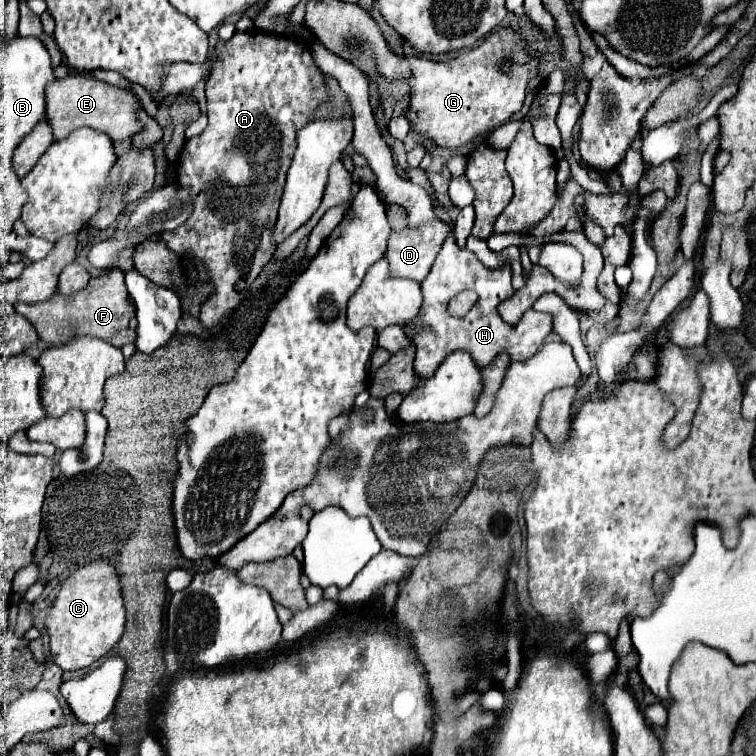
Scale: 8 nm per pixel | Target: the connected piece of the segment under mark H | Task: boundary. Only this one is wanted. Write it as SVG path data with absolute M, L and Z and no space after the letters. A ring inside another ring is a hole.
M453 233L445 237L445 243L441 251L437 253L437 259L421 283L425 303L415 317L415 323L423 329L417 333L411 333L411 339L415 343L415 373L421 379L429 379L437 367L443 363L443 359L453 351L469 351L479 367L487 367L497 355L509 353L511 361L527 359L539 351L543 339L551 333L551 315L539 313L529 309L515 325L507 325L501 315L497 313L497 305L511 297L515 289L511 287L511 269L503 267L497 271L489 271L475 259L475 255L469 249L459 249L455 243ZM465 289L475 289L479 293L477 305L465 315L465 317L451 317L447 313L447 303L451 297Z

